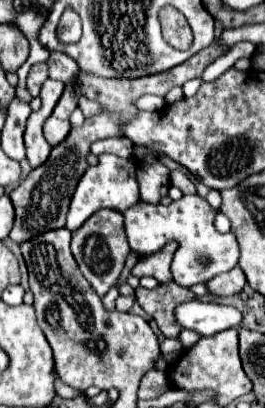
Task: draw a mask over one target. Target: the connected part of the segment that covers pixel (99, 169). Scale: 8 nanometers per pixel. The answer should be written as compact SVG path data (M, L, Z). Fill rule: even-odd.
M101 153L99 165L87 167L83 177L79 179L79 185L73 193L71 207L69 207L69 213L67 213L67 227L71 231L75 231L99 209L113 209L113 211L123 213L129 207L133 207L139 201L139 183L137 183L137 177L135 177L137 167L139 167L139 163L131 163L129 159L125 159L125 165L123 165L123 161L117 155ZM129 165L133 167L133 173L131 173Z

